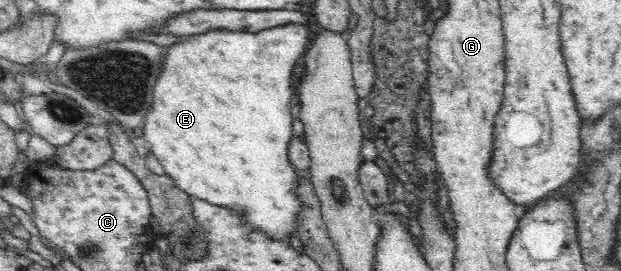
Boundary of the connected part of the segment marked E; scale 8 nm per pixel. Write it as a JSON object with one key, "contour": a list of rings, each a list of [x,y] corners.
{"contour":[[[294,24],[294,33],[296,33],[296,37],[298,37],[298,49],[294,49],[294,51],[284,51],[286,47],[280,47],[280,43],[276,41],[276,43],[272,43],[272,41],[268,41],[268,39],[274,39],[274,35],[272,37],[268,37],[268,30],[259,31],[258,33],[254,33],[250,30],[230,30],[226,28],[222,29],[213,29],[208,30],[206,33],[203,34],[196,34],[193,36],[189,36],[190,39],[184,39],[184,41],[176,42],[175,44],[170,45],[167,47],[168,51],[170,53],[167,53],[165,57],[168,57],[166,59],[166,69],[168,69],[168,73],[170,75],[166,75],[166,77],[162,77],[162,79],[157,79],[156,83],[154,84],[154,91],[153,91],[153,102],[151,105],[151,108],[148,110],[148,113],[145,115],[145,122],[142,125],[143,128],[143,139],[146,141],[146,144],[151,150],[151,153],[154,154],[154,157],[158,159],[158,161],[163,165],[164,169],[168,171],[168,175],[176,181],[176,186],[180,185],[184,191],[188,193],[188,195],[194,195],[194,197],[207,201],[208,203],[212,203],[212,205],[218,205],[223,208],[232,208],[234,211],[240,212],[242,215],[243,223],[250,224],[251,227],[254,227],[256,231],[262,231],[266,232],[267,238],[274,239],[274,241],[278,241],[280,239],[283,239],[286,235],[289,235],[290,233],[297,233],[298,230],[297,227],[297,215],[298,211],[300,211],[300,202],[298,201],[298,198],[296,198],[296,195],[294,194],[294,190],[296,189],[297,182],[296,179],[300,172],[292,165],[292,162],[289,158],[288,149],[290,147],[290,141],[292,141],[292,133],[293,133],[293,127],[292,127],[292,99],[294,99],[294,89],[292,89],[292,71],[294,71],[294,67],[297,64],[298,60],[302,55],[304,54],[304,51],[306,51],[306,47],[308,47],[308,30],[305,24]]]}

